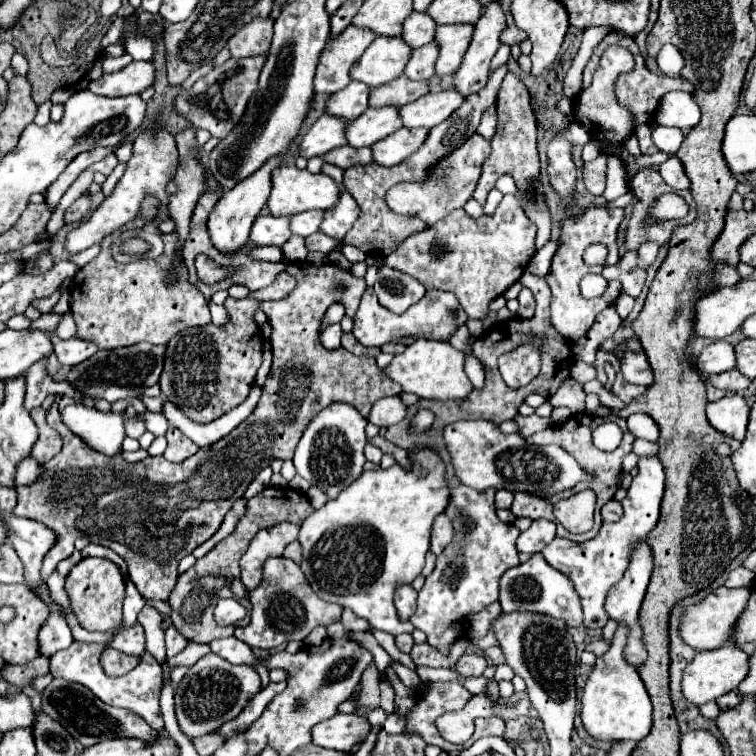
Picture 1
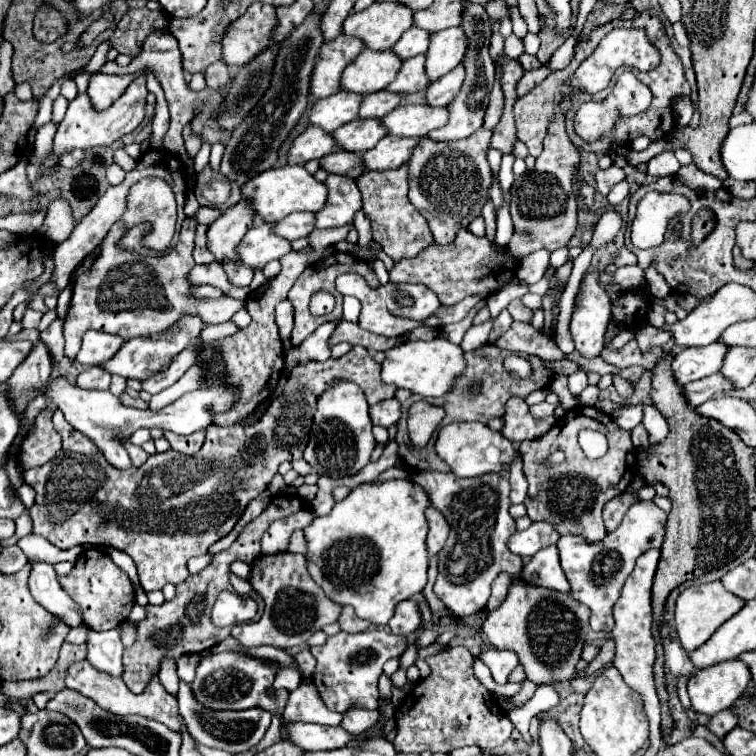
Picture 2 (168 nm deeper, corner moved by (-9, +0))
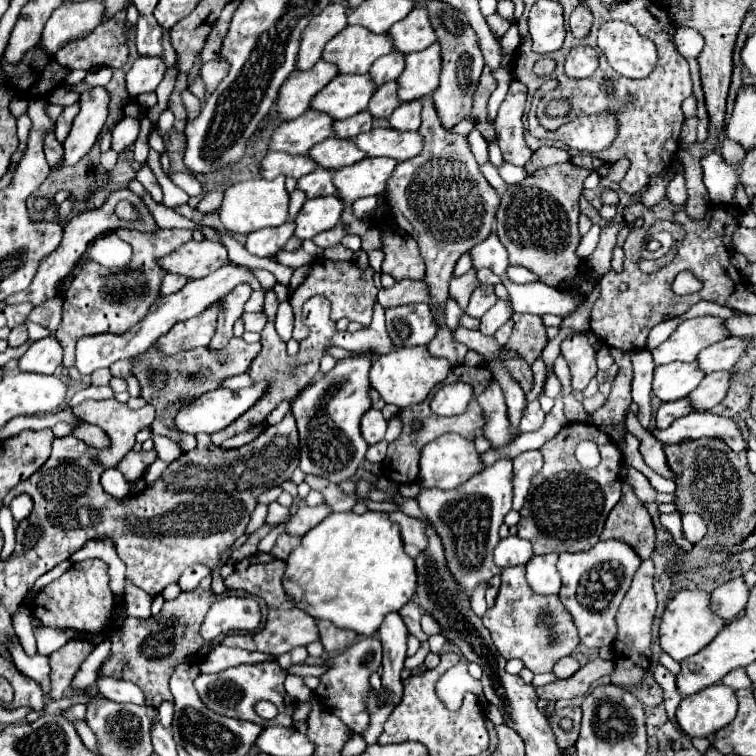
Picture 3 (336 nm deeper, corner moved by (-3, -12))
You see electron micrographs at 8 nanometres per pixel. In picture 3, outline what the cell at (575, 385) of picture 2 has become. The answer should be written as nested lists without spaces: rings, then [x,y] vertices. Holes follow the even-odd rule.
[[[569,336],[561,342],[561,354],[569,364],[573,376],[573,390],[583,390],[597,372],[595,348],[589,344],[587,336]]]

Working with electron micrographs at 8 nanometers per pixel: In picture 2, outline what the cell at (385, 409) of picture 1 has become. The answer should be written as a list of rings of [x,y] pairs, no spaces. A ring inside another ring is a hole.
[[[395,398],[383,400],[383,402],[375,404],[375,406],[371,406],[369,408],[369,414],[371,414],[373,424],[379,424],[379,426],[389,428],[389,426],[397,424],[399,418],[401,418],[401,404]]]

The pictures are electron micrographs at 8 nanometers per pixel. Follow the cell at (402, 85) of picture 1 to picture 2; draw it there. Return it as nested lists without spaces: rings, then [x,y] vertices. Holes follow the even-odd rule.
[[[381,90],[369,96],[363,96],[359,118],[383,118],[387,112],[395,110],[401,104],[401,94]]]

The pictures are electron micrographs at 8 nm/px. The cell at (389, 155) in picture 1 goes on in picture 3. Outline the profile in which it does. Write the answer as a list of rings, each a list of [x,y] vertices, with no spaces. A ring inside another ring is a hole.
[[[363,158],[347,168],[333,172],[333,184],[337,196],[345,204],[353,204],[365,196],[377,196],[385,192],[385,182],[391,176],[391,170],[397,166],[391,158]]]

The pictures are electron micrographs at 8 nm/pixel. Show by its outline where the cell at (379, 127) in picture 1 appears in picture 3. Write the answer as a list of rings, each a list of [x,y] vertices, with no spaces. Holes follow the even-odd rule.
[[[335,136],[315,144],[309,150],[309,158],[313,158],[325,170],[337,170],[343,166],[351,166],[357,160],[365,158],[365,152],[355,148],[353,140],[337,140]]]

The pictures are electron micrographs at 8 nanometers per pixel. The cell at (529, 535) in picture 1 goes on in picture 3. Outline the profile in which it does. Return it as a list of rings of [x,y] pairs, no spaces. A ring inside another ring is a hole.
[[[519,536],[503,538],[503,540],[495,546],[495,564],[499,564],[499,568],[527,564],[531,556],[533,556],[531,542],[519,538]]]

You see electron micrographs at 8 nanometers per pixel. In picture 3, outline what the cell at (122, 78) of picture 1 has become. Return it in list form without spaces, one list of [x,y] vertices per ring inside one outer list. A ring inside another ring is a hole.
[[[87,88],[81,94],[79,104],[81,110],[73,120],[67,140],[63,142],[63,160],[55,166],[55,170],[77,164],[93,148],[107,120],[109,92],[105,88]]]

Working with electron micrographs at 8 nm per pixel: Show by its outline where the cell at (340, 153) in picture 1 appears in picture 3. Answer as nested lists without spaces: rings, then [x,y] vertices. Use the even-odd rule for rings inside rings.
[[[315,168],[311,174],[297,180],[297,188],[307,194],[307,198],[319,198],[319,196],[331,196],[335,194],[335,186],[331,182],[333,172]]]

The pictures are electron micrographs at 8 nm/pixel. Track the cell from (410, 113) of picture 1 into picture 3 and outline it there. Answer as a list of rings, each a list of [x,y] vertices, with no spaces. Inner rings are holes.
[[[373,128],[367,134],[355,138],[355,146],[361,148],[369,158],[387,156],[397,162],[405,162],[419,154],[423,138],[419,132],[397,132],[391,128]]]

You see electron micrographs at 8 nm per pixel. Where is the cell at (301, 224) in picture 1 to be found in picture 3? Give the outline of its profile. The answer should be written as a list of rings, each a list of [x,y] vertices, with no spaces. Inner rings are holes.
[[[287,222],[275,228],[261,228],[259,232],[251,232],[247,234],[245,250],[255,256],[271,256],[285,246],[285,242],[293,236],[293,230],[295,224]]]

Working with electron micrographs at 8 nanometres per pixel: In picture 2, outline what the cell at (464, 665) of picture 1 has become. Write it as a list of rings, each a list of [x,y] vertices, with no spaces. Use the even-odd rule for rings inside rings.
[[[451,646],[443,654],[427,656],[431,676],[413,686],[405,702],[395,712],[397,752],[451,752],[463,746],[481,746],[493,750],[513,732],[513,722],[497,706],[493,694],[475,678],[473,656],[465,646]],[[413,696],[413,702],[411,702]]]

